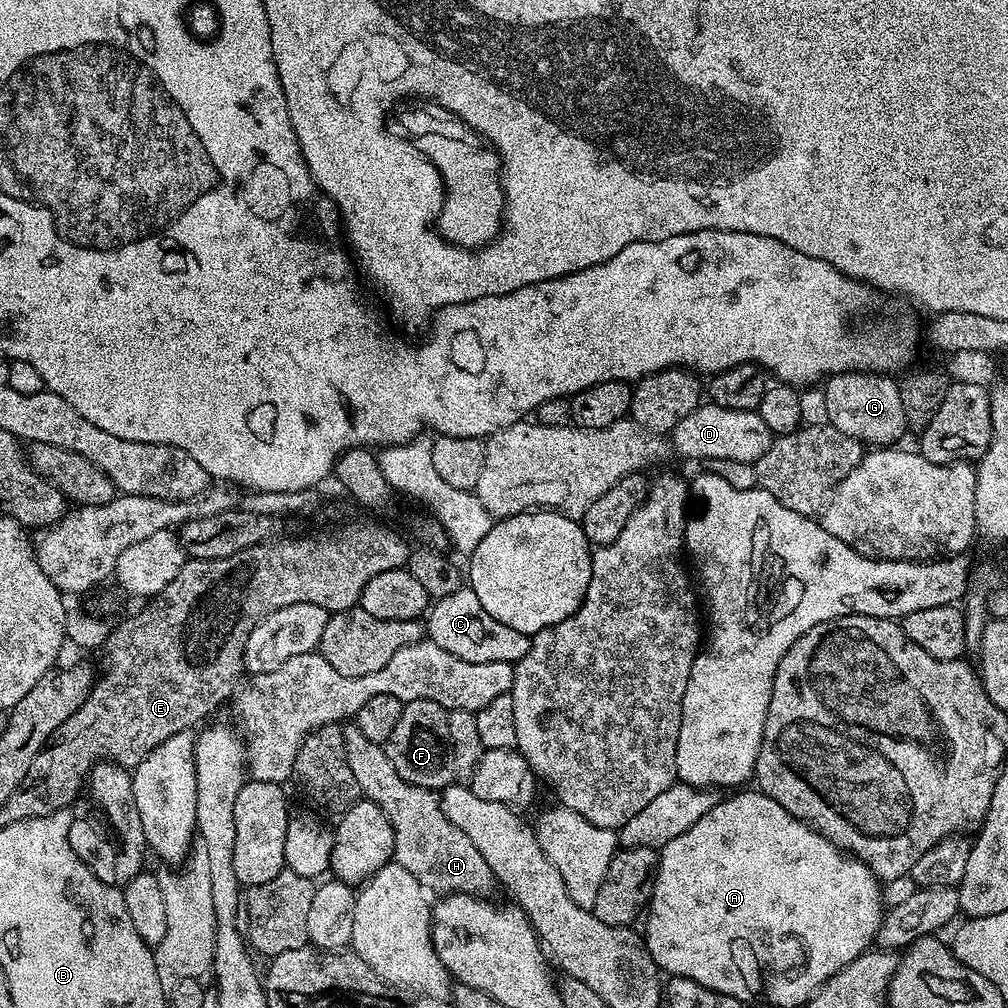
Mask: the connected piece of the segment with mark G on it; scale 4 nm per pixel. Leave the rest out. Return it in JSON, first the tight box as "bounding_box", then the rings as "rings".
{"bounding_box":[822,372,909,446],"rings":[[[839,372],[822,384],[828,423],[865,446],[892,446],[909,431],[897,381],[878,372]]]}

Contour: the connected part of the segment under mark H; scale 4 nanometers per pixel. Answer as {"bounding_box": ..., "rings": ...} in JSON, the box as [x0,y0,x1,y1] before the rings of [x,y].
{"bounding_box":[343,722,496,894],"rings":[[[355,722],[349,723],[343,733],[346,762],[350,762],[350,770],[354,770],[361,797],[377,804],[382,814],[390,818],[390,826],[394,830],[395,863],[406,866],[406,870],[410,870],[420,885],[432,894],[488,894],[491,888],[495,889],[496,876],[490,866],[486,866],[486,858],[482,858],[474,842],[470,842],[470,838],[458,830],[458,826],[445,818],[440,809],[439,795],[403,780],[394,770],[394,762],[390,762],[383,747],[370,742],[370,738],[358,730]]]}

